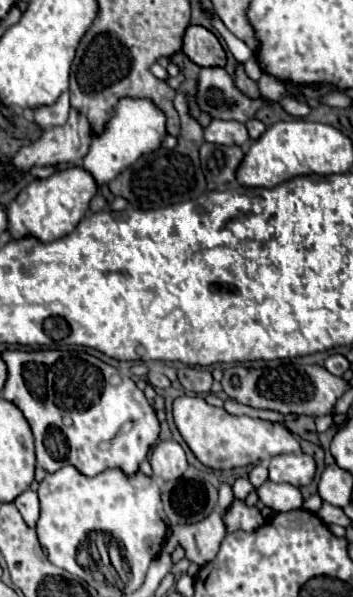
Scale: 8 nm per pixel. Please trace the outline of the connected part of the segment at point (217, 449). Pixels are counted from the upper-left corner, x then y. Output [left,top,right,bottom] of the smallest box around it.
[173,396,299,470]

